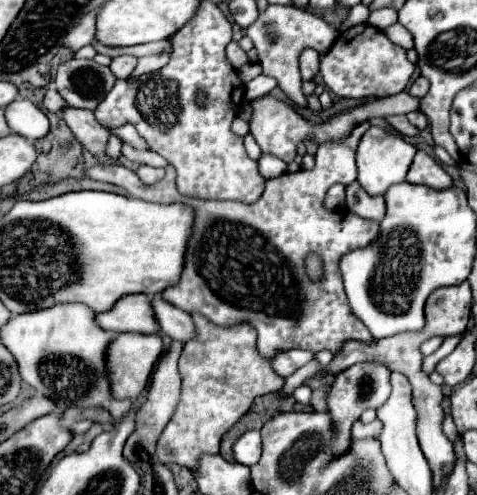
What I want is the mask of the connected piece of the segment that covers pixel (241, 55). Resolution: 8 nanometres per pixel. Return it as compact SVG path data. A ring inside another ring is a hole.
M229 42L229 46L227 46L227 60L229 60L235 68L241 68L243 64L249 62L247 52L243 52L237 42Z

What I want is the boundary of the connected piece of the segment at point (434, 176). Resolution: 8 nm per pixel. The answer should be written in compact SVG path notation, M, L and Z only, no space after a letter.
M417 152L415 160L409 168L407 182L411 184L425 184L435 190L445 190L451 188L451 176L425 152Z

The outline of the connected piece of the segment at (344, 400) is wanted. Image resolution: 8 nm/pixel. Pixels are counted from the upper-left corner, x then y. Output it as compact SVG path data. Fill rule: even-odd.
M355 364L335 378L329 400L327 400L327 410L329 410L329 414L333 418L333 426L337 430L337 440L333 444L337 456L347 452L351 424L361 416L361 412L367 408L379 408L389 398L389 394L391 394L389 368L383 364Z

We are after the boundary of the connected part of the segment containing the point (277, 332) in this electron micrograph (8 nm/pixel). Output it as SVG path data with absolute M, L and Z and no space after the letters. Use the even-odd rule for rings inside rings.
M363 122L363 124L355 126L347 138L343 138L343 140L329 140L329 142L321 144L321 146L317 148L315 166L313 166L311 170L299 170L299 172L293 172L293 174L291 174L291 172L285 172L283 176L277 176L277 178L267 180L267 182L265 182L265 192L263 192L263 196L261 196L257 202L253 202L253 204L223 202L223 200L197 200L197 198L185 198L185 196L177 194L177 188L175 188L175 170L173 170L173 166L167 166L167 168L165 168L165 170L167 170L165 178L163 178L161 182L157 182L157 184L151 184L151 186L141 184L141 180L137 178L137 174L135 174L135 172L131 172L129 168L125 168L125 166L111 166L111 164L107 164L107 166L103 166L103 164L95 164L95 166L87 168L87 170L85 170L85 178L99 180L99 182L111 182L111 184L123 186L123 188L129 192L129 196L139 198L139 200L147 200L147 202L183 202L183 204L189 204L189 206L193 206L193 208L195 208L197 218L195 218L193 238L191 238L189 250L187 250L187 258L185 258L187 262L185 262L185 270L183 270L181 282L179 282L177 286L173 286L173 288L169 288L169 290L165 290L165 292L161 294L169 304L173 304L173 306L177 306L177 308L181 308L181 310L185 310L185 312L189 312L189 314L195 314L195 312L197 312L197 314L205 316L207 320L211 320L211 322L215 322L215 324L219 324L219 326L235 326L235 324L241 324L241 322L251 324L251 326L257 330L257 334L259 334L259 336L257 336L257 352L259 352L263 358L273 358L277 352L285 352L285 350L289 350L289 348L305 348L305 350L311 350L311 352L331 350L331 352L335 354L337 350L341 350L341 344L343 344L345 340L349 340L349 338L357 338L357 340L371 340L369 330L367 330L367 328L361 324L361 320L359 320L357 316L353 316L353 312L351 312L351 306L349 306L349 302L347 302L345 288L343 288L343 276L341 276L341 270L339 270L339 260L341 260L347 252L351 252L351 250L355 250L355 248L363 248L363 246L367 246L367 244L371 244L371 242L377 238L377 234L379 234L379 224L377 224L377 222L373 222L373 220L361 220L361 218L355 218L355 214L351 214L351 212L347 212L347 210L341 210L339 214L337 214L337 212L331 212L331 210L325 210L325 208L323 208L323 204L321 204L321 200L325 198L325 192L327 192L335 182L349 184L349 182L353 182L353 180L357 178L355 150L357 150L357 144L359 144L361 136L363 136L367 130L369 130L369 122ZM311 252L315 252L315 254L319 254L319 256L323 258L323 264L325 264L325 276L323 276L323 280L321 280L321 282L311 282L311 280L307 278L307 274L305 274L305 256L307 256L307 254L311 254Z

